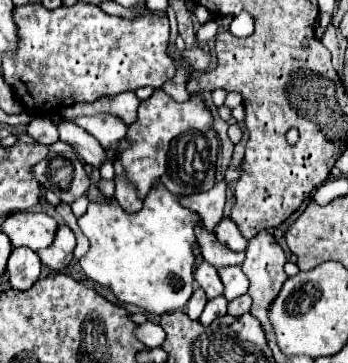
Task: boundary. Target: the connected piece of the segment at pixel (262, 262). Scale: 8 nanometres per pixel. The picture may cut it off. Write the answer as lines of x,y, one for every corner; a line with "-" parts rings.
259,231
251,241
249,241
249,245
247,245
247,251
245,251
245,263
243,263
243,273
249,277
249,283
251,283
251,287
249,287
249,295
251,295
251,299
253,299
253,305
251,305
251,313
263,323
263,327
265,327
265,331
267,331
267,335
271,337
271,323
269,323
269,317
267,317
267,307
271,305
271,301
277,297
277,293
279,293
279,289
281,289
281,285
285,283
285,279
287,279
287,275
285,275
285,271
283,271
283,265
285,265
285,253
283,253
283,249
279,247
279,243
273,239
273,235
269,235
267,231

